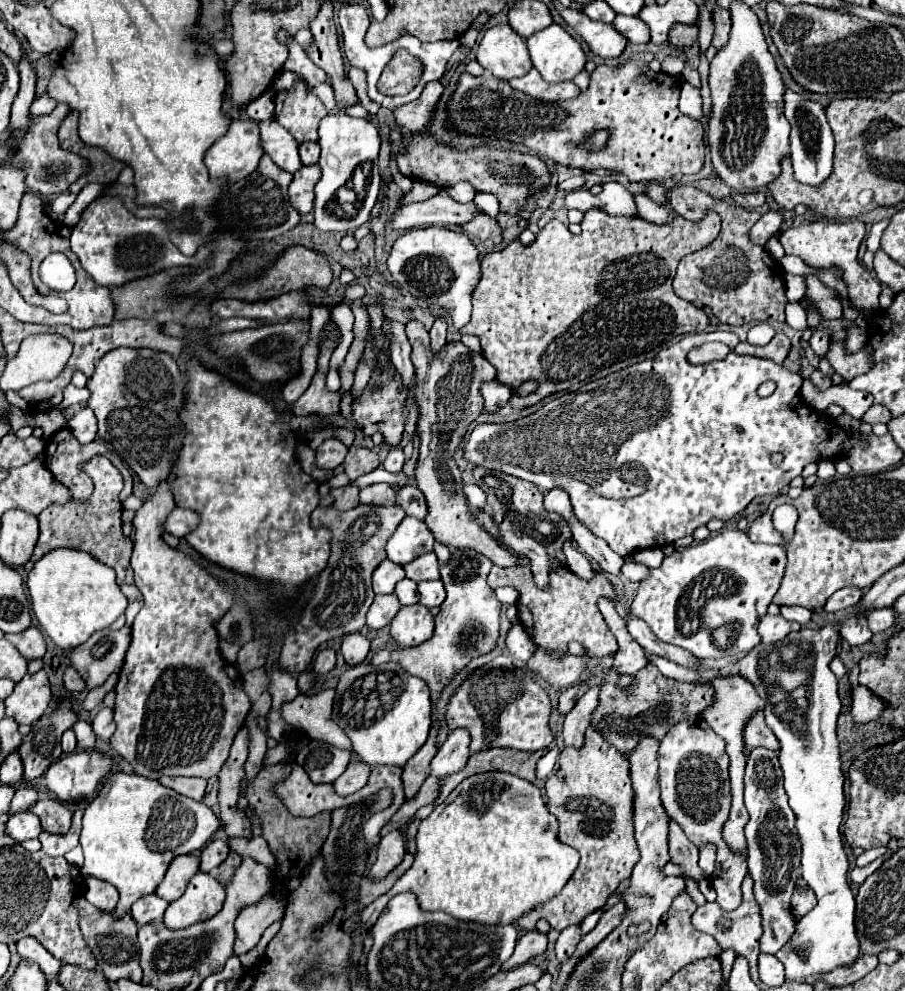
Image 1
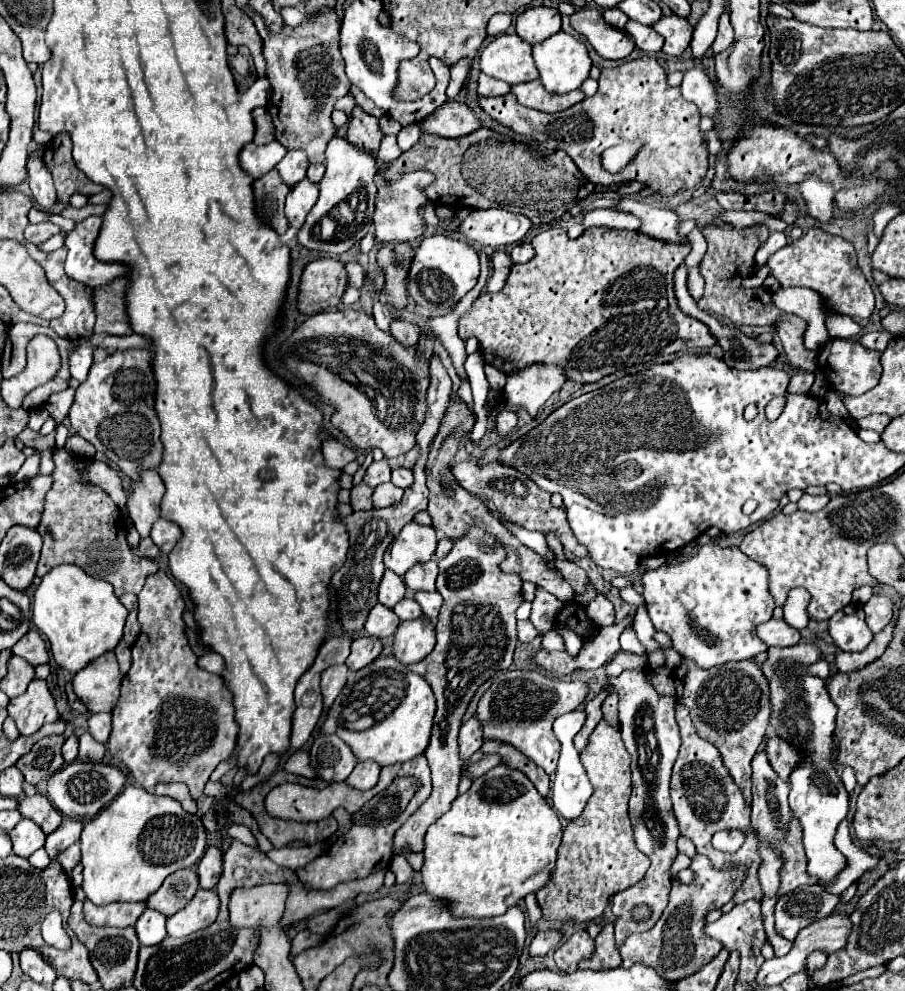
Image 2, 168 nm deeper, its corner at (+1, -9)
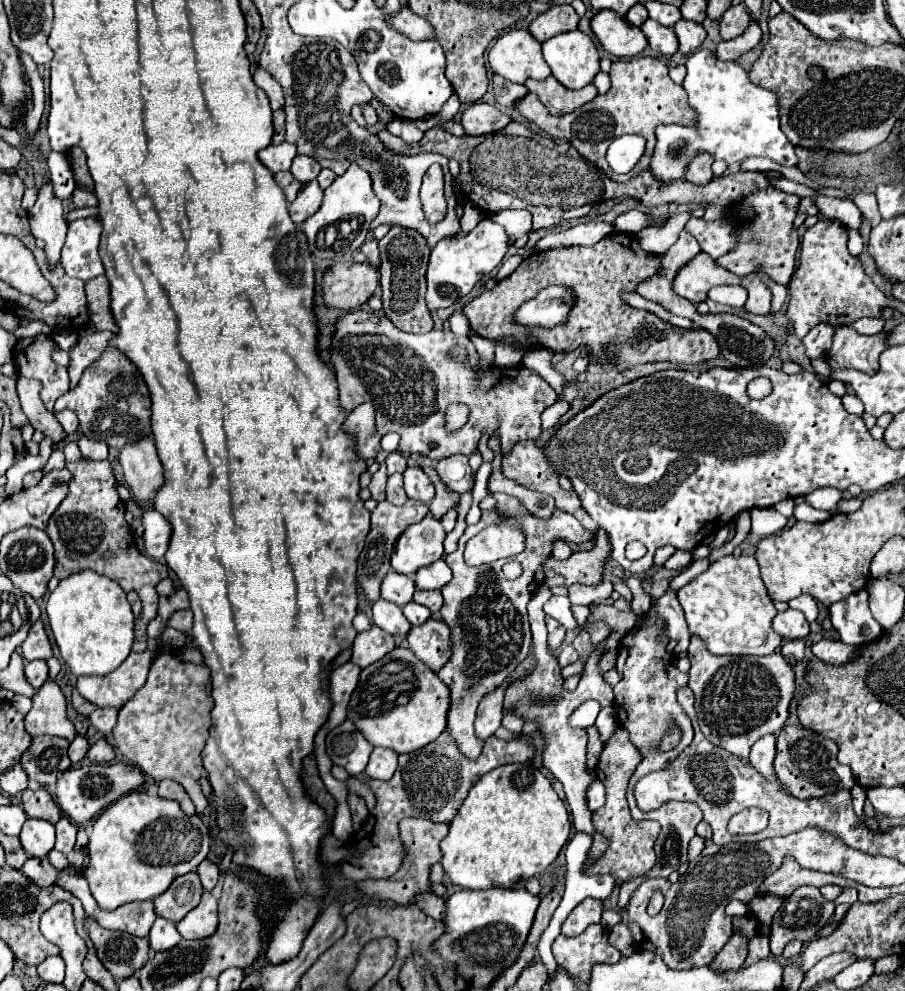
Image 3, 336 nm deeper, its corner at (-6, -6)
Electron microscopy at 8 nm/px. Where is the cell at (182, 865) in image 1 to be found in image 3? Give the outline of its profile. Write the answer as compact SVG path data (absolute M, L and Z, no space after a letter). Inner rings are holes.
M186 873L176 877L166 893L154 899L154 911L172 923L180 923L188 911L192 911L202 897L202 885L196 873Z

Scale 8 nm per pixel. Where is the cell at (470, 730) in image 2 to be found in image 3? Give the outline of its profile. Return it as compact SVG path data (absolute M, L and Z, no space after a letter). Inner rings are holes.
M506 685L496 687L494 691L486 693L480 701L478 707L478 715L476 715L476 735L486 741L490 735L494 735L494 731L500 727L502 717L504 717L504 693L506 693Z

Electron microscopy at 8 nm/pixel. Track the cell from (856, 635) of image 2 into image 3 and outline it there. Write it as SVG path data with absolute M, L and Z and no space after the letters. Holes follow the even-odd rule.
M856 591L844 601L830 605L830 619L840 633L840 641L846 645L866 645L880 637L882 627L868 609L868 593Z

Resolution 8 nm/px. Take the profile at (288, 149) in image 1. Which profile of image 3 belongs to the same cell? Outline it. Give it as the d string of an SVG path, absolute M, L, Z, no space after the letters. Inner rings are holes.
M296 155L290 171L292 171L294 179L298 179L300 183L308 183L308 181L312 181L312 179L318 177L320 169L322 169L322 167L320 167L320 163L318 163L316 159L304 157L304 155Z

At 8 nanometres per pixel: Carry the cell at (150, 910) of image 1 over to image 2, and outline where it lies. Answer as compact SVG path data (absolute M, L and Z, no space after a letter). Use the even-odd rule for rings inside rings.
M145 908L143 914L135 922L135 932L137 932L139 942L143 946L161 942L167 936L167 932L165 932L165 916L161 912L157 912L157 910Z

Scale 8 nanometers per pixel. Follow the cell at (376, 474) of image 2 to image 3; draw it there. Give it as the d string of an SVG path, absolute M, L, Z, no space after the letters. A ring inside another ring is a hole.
M394 451L394 453L390 453L386 457L386 465L388 465L388 475L392 475L396 471L402 473L408 467L408 461L406 461L406 457L400 451Z

